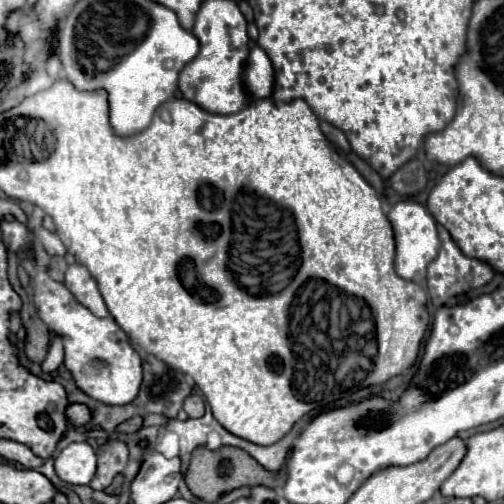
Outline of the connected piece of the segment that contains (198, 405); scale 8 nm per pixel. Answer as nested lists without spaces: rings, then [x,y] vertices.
[[[191,394],[183,402],[183,410],[187,412],[189,418],[199,418],[205,412],[205,404],[203,404],[203,400],[197,394]]]

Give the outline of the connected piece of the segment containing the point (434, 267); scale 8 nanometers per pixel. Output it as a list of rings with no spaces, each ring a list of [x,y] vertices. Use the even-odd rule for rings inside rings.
[[[441,224],[437,226],[437,230],[439,230],[439,240],[441,240],[441,250],[439,250],[439,256],[427,268],[427,288],[429,288],[431,302],[435,306],[443,306],[451,296],[459,296],[459,294],[469,292],[471,288],[479,288],[479,286],[489,284],[493,278],[493,270],[485,262],[479,262],[479,260],[465,256]]]

